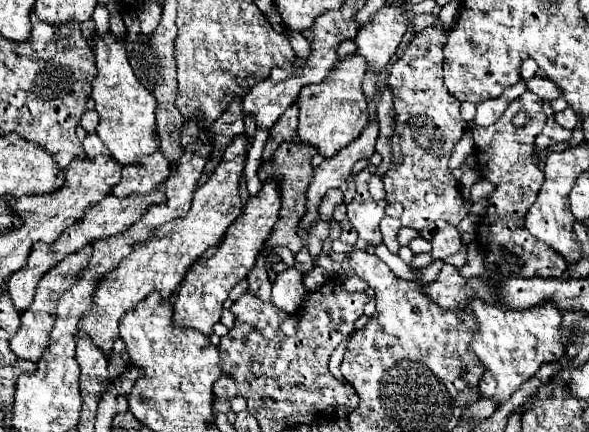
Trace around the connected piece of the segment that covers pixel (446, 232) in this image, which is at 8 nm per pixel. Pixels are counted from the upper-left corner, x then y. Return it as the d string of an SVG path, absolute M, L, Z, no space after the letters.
M446 226L434 234L430 254L434 260L442 260L450 254L456 254L460 248L462 248L462 242L460 242L460 234L458 234L456 226Z

